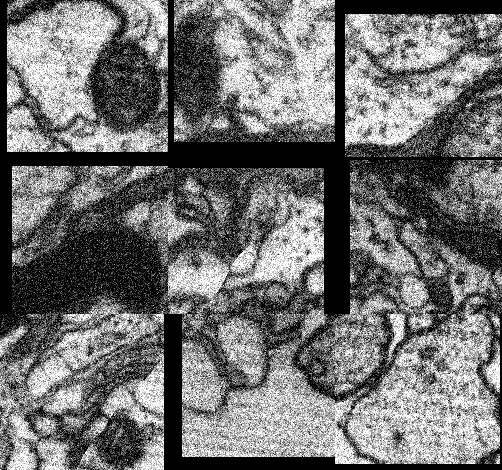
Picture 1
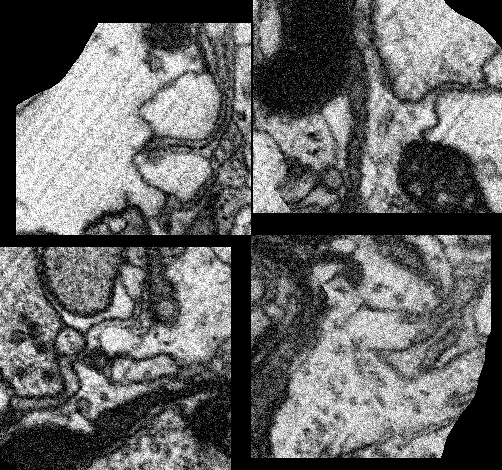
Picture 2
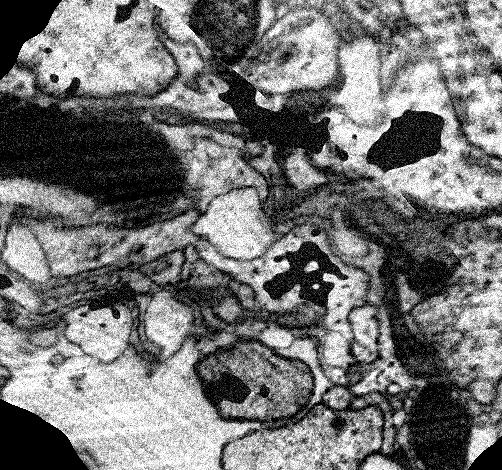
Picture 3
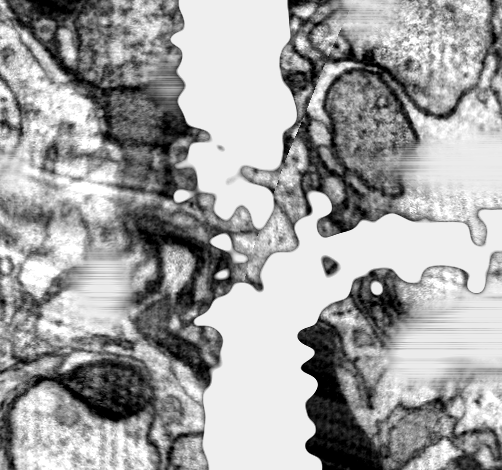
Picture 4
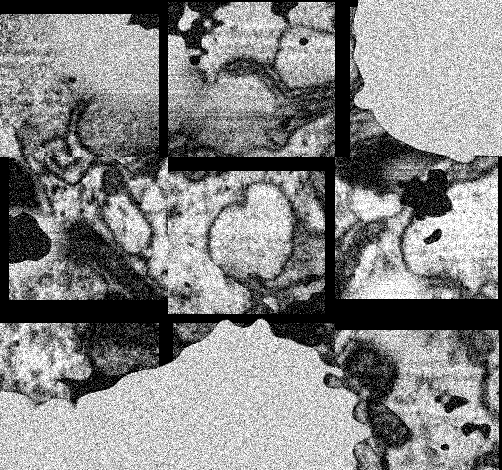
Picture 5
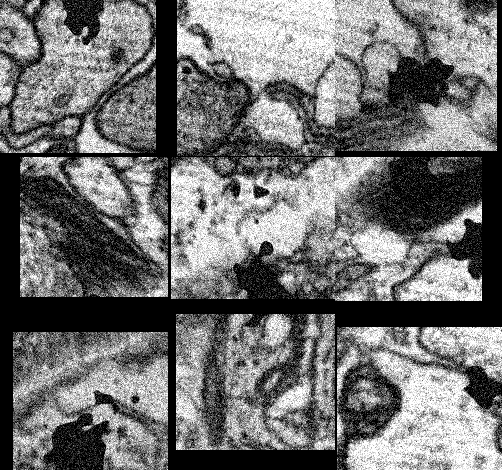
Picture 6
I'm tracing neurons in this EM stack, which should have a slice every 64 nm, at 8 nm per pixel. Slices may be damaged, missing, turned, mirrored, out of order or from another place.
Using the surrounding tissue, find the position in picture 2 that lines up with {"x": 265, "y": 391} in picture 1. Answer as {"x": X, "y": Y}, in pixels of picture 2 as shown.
{"x": 125, "y": 164}

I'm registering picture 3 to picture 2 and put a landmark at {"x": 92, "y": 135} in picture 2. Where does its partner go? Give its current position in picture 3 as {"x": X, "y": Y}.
{"x": 130, "y": 410}

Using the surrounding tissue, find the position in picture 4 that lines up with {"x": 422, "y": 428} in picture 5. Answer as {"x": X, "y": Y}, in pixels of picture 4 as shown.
{"x": 65, "y": 438}

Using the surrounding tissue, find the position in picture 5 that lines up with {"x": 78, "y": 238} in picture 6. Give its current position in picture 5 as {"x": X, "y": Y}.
{"x": 106, "y": 289}

